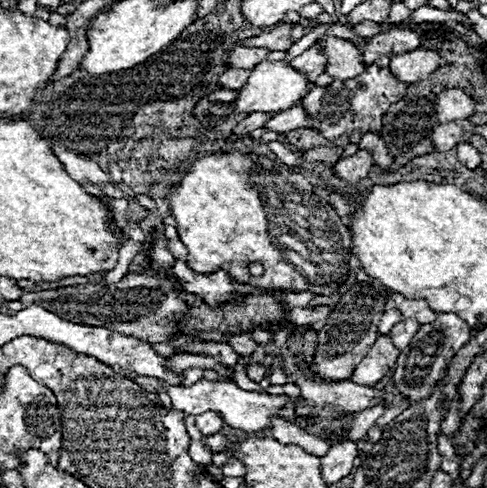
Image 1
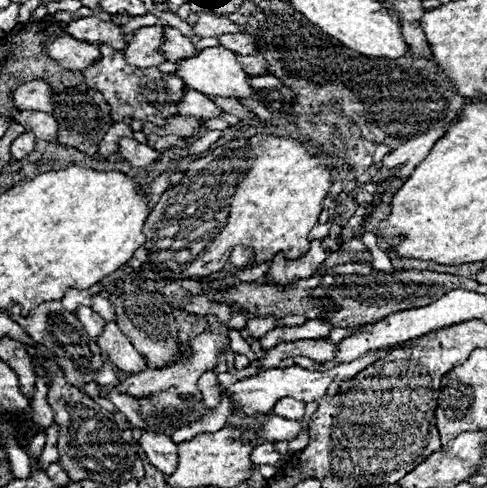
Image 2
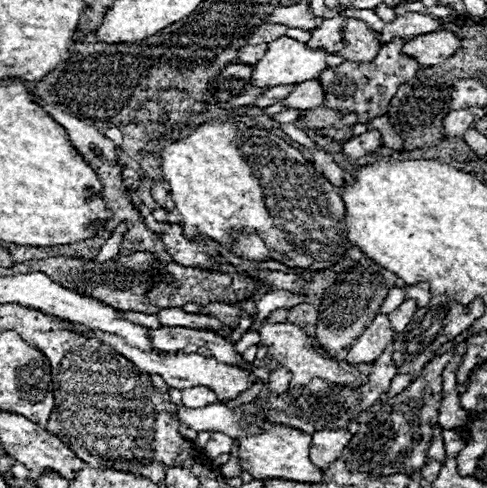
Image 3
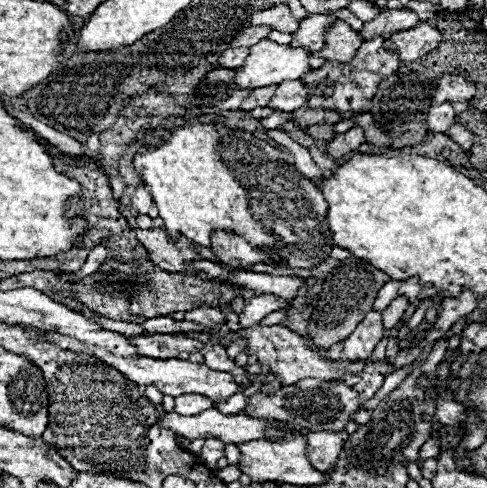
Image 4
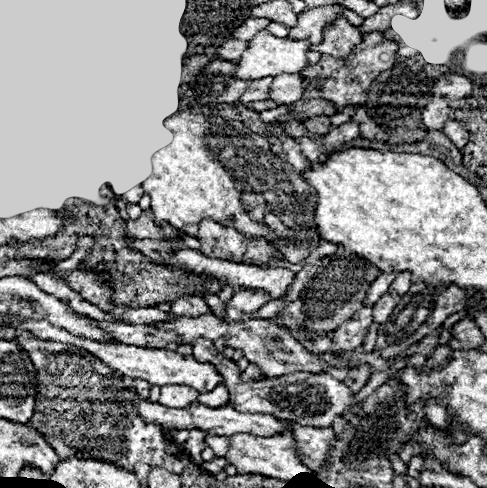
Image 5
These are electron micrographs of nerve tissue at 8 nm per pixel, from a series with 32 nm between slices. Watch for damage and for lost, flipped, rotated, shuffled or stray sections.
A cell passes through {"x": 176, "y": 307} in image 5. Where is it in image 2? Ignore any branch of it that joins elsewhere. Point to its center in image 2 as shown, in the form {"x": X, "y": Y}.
{"x": 256, "y": 328}

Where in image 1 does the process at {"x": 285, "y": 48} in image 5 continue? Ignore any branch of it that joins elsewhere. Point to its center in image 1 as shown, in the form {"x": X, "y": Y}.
{"x": 274, "y": 86}

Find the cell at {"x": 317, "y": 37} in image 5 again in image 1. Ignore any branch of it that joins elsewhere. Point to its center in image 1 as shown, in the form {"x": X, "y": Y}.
{"x": 312, "y": 62}

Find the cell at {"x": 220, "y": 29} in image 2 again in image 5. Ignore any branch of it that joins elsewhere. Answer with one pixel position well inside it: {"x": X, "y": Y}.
{"x": 278, "y": 11}

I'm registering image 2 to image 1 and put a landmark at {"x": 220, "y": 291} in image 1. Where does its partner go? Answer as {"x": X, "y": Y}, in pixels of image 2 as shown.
{"x": 275, "y": 278}

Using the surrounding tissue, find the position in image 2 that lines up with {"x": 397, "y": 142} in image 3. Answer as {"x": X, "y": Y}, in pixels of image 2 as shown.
{"x": 100, "y": 147}

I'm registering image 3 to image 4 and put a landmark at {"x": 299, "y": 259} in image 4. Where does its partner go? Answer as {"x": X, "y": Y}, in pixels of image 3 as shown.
{"x": 312, "y": 257}

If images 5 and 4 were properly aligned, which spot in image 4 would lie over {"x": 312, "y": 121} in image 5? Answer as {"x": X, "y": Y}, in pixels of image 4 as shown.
{"x": 319, "y": 126}

